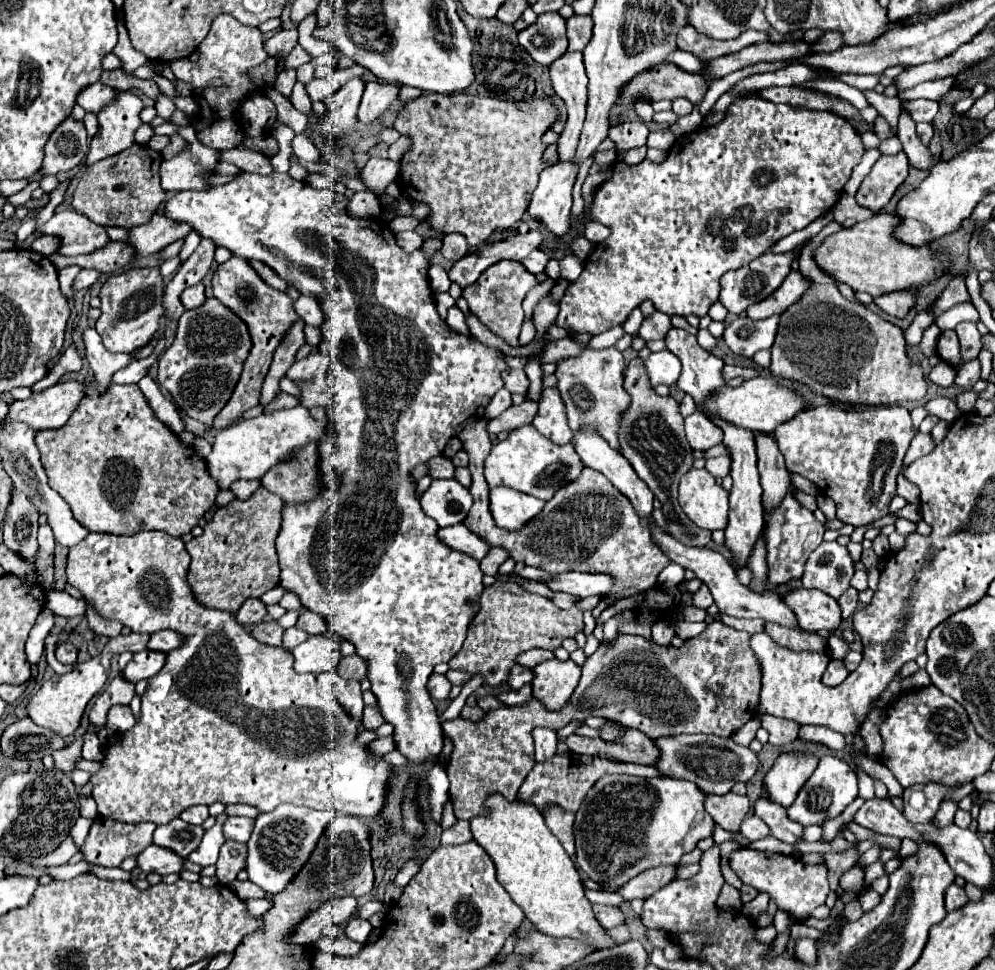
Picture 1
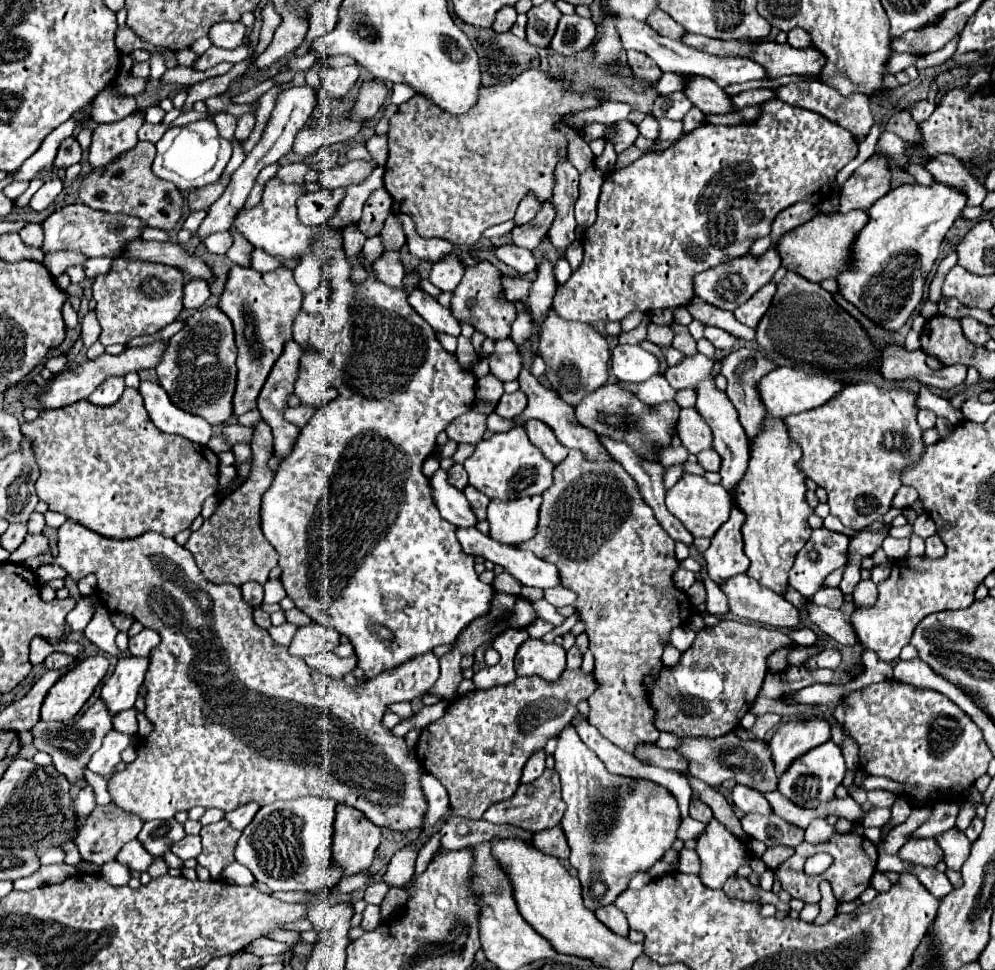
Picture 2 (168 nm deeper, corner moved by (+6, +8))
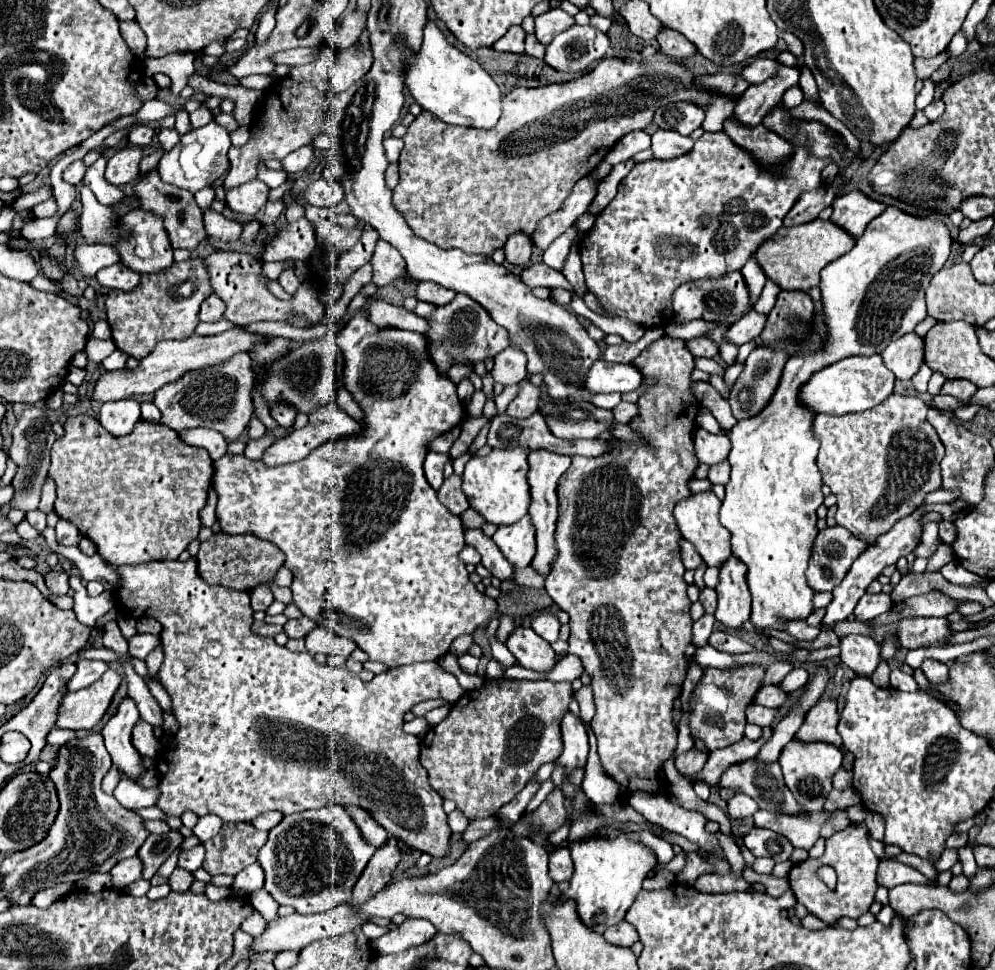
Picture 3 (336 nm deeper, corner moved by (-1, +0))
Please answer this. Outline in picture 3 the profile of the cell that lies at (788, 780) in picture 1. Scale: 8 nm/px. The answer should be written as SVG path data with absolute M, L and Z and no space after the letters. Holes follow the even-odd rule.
M825 698L817 706L813 706L799 732L795 734L797 740L803 742L829 742L833 746L841 746L841 738L837 734L837 722L839 722L839 712L837 712L837 698Z

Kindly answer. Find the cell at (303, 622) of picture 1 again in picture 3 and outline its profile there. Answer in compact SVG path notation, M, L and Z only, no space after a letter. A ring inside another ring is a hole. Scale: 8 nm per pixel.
M301 616L301 618L297 618L297 620L289 620L289 622L283 626L283 630L285 630L285 634L287 634L289 638L305 638L307 632L313 630L315 626L317 626L317 624L315 624L311 618Z

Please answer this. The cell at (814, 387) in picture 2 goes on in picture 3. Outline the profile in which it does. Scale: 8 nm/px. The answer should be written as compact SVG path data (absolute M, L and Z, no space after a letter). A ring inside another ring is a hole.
M847 356L811 376L811 380L801 388L799 400L813 412L827 414L849 414L849 412L865 412L887 400L893 394L895 376L883 364L881 356Z

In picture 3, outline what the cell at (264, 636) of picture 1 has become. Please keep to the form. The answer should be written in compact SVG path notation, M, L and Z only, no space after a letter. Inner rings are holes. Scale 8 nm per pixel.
M253 622L251 630L253 630L253 634L271 636L273 638L273 636L277 636L283 630L283 626L271 626L271 624L265 624L265 622Z

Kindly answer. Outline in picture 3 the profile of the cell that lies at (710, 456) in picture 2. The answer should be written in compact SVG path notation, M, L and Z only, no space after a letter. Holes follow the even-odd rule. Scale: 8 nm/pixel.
M721 462L721 464L715 464L709 468L709 480L713 484L727 484L729 482L729 462Z

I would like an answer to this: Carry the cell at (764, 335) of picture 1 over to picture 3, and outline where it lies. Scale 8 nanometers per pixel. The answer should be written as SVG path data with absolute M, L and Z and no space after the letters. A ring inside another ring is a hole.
M705 336L687 340L687 350L691 350L693 358L713 358L719 352L715 342L711 338L705 338Z

